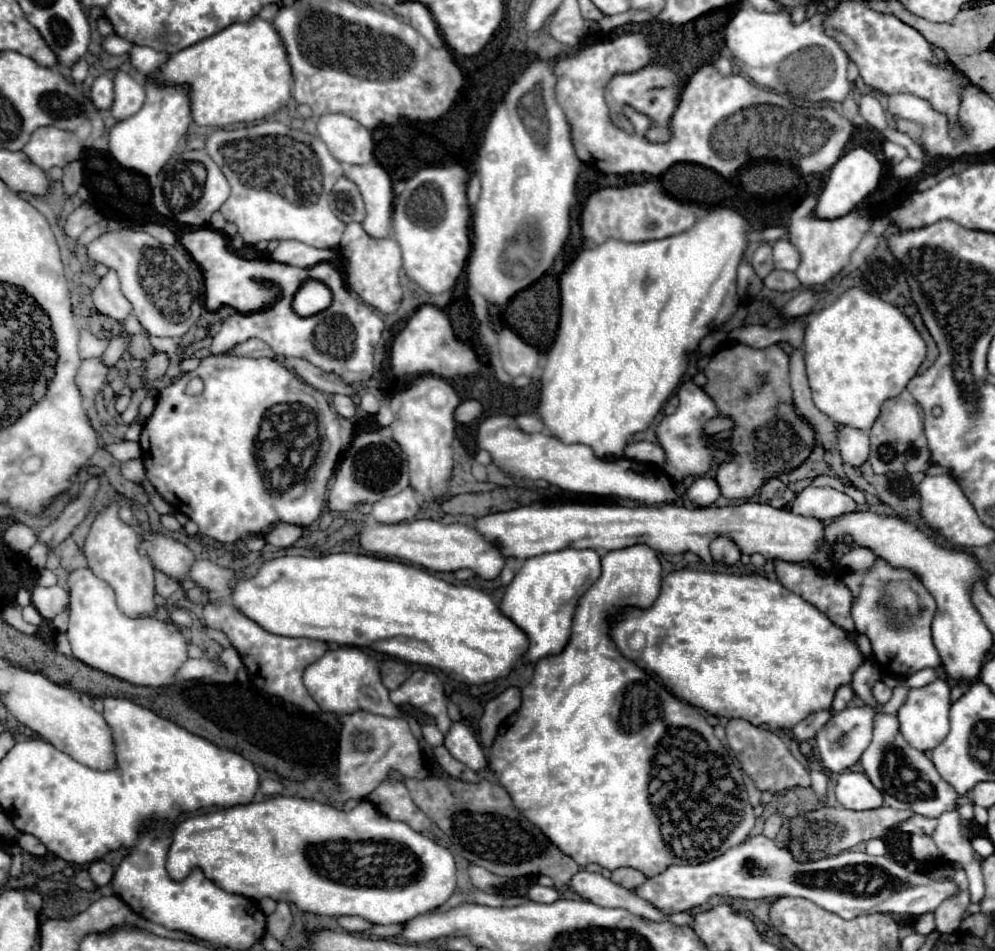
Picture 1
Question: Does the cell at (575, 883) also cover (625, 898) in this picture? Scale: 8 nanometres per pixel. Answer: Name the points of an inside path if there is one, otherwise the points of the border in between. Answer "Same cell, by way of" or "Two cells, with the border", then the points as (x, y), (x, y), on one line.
Same cell, by way of (601, 888)

